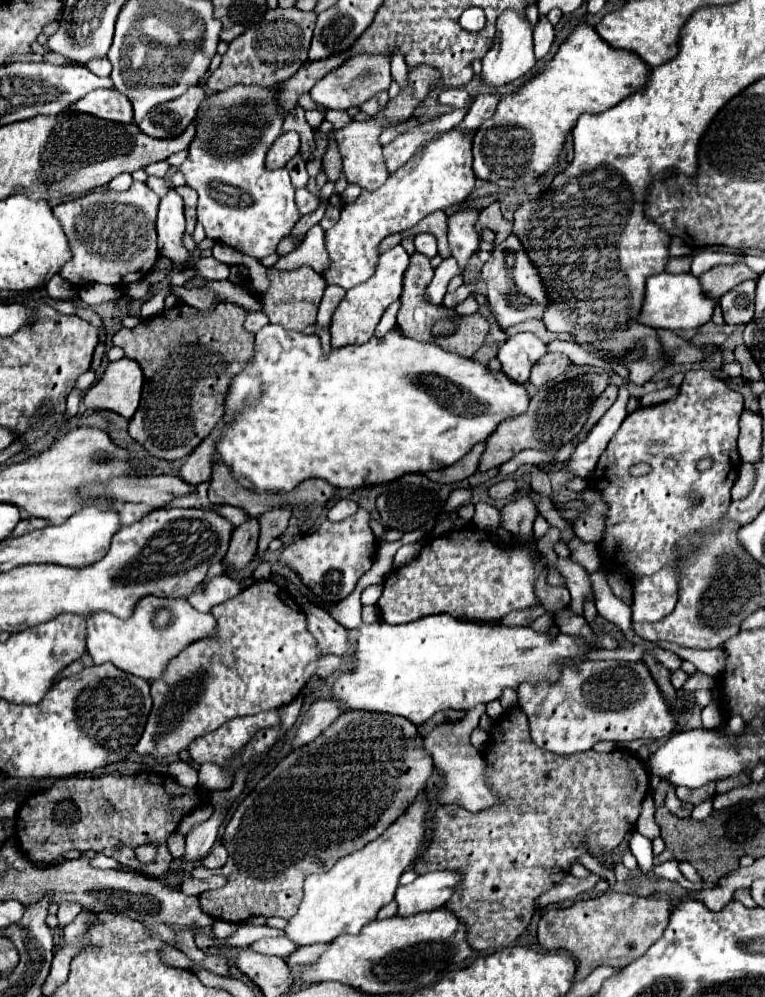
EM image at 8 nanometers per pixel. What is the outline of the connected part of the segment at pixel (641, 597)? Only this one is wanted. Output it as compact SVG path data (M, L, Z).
M660 569L650 577L642 577L634 587L634 603L632 603L632 621L660 621L672 613L678 601L678 581L672 569Z

